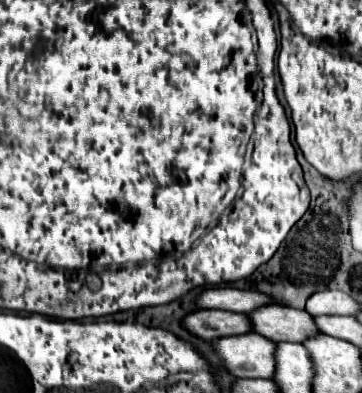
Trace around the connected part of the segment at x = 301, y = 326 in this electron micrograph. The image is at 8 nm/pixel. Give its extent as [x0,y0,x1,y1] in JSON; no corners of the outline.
[248,303,318,343]

